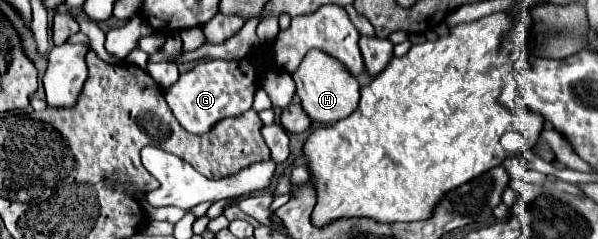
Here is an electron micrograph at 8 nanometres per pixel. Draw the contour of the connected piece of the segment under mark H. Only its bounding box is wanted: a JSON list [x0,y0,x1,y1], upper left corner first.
[293,51,359,123]

